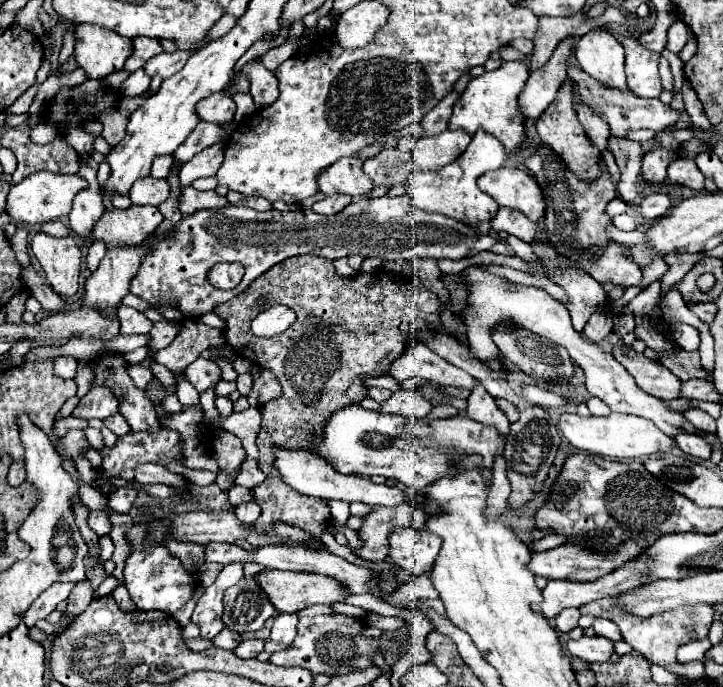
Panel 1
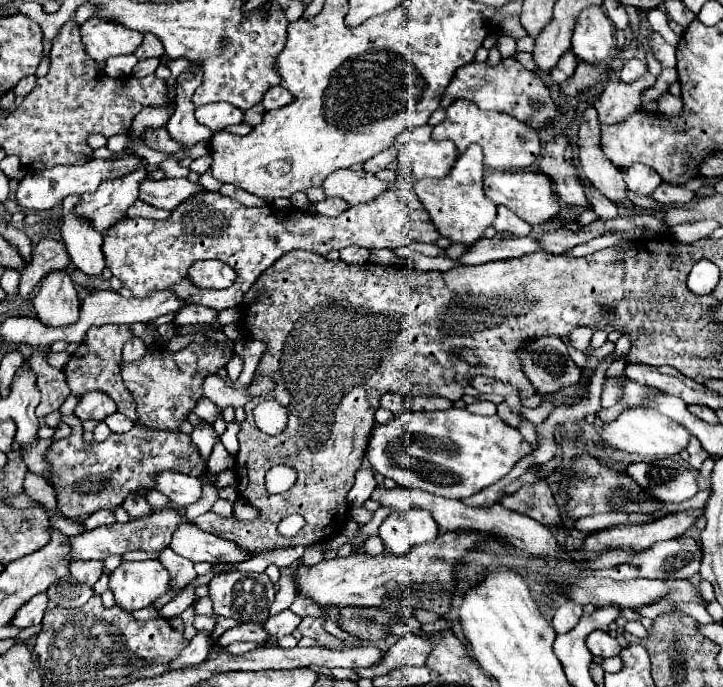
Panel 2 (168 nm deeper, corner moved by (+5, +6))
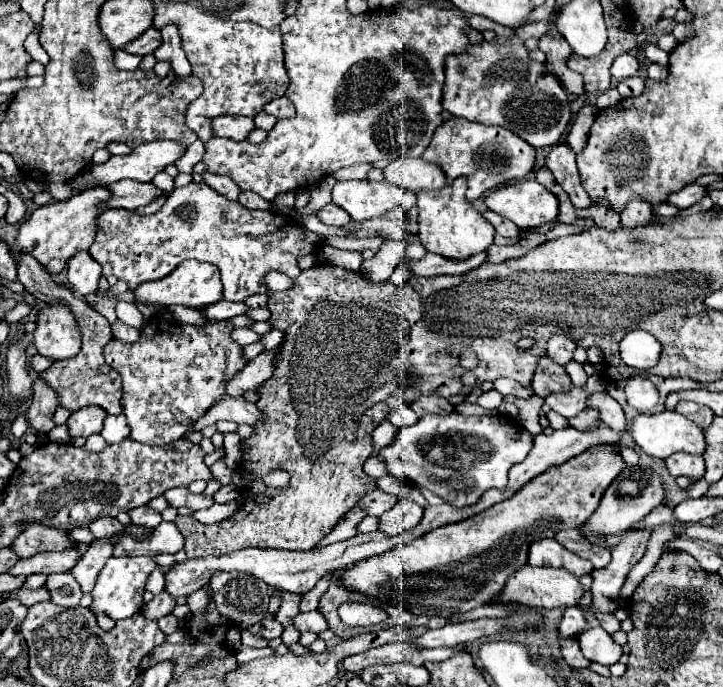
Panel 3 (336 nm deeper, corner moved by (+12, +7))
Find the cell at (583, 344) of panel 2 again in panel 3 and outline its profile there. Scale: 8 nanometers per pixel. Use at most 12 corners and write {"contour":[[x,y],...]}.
{"contour":[[564,335],[548,341],[546,355],[566,365],[572,359],[576,343]]}

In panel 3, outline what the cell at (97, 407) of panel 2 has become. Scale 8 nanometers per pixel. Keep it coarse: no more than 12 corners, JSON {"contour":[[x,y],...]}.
{"contour":[[104,409],[72,413],[66,423],[70,437],[86,439],[100,433]]}

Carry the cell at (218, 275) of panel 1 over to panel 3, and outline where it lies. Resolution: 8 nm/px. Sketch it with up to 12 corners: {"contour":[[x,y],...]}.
{"contour":[[184,261],[168,277],[136,287],[144,305],[212,305],[220,269]]}

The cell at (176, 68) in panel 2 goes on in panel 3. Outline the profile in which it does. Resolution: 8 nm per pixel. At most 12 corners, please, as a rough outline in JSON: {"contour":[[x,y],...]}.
{"contour":[[164,25],[156,59],[168,59],[178,79],[192,75],[178,27]]}

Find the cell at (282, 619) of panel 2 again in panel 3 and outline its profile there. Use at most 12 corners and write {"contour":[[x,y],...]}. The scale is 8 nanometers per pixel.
{"contour":[[320,611],[298,613],[294,625],[300,631],[320,633],[328,629]]}

